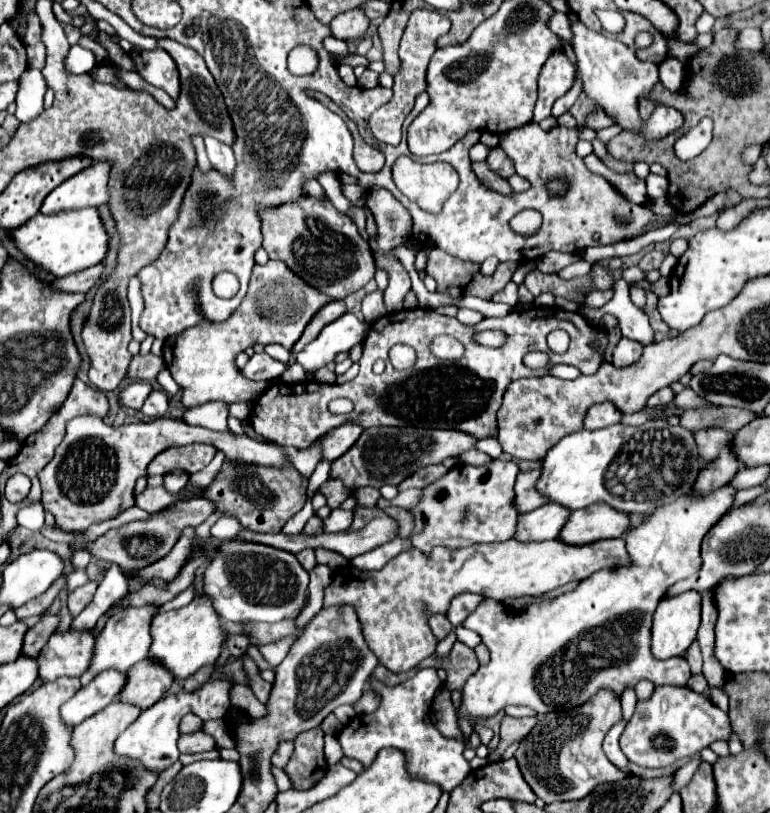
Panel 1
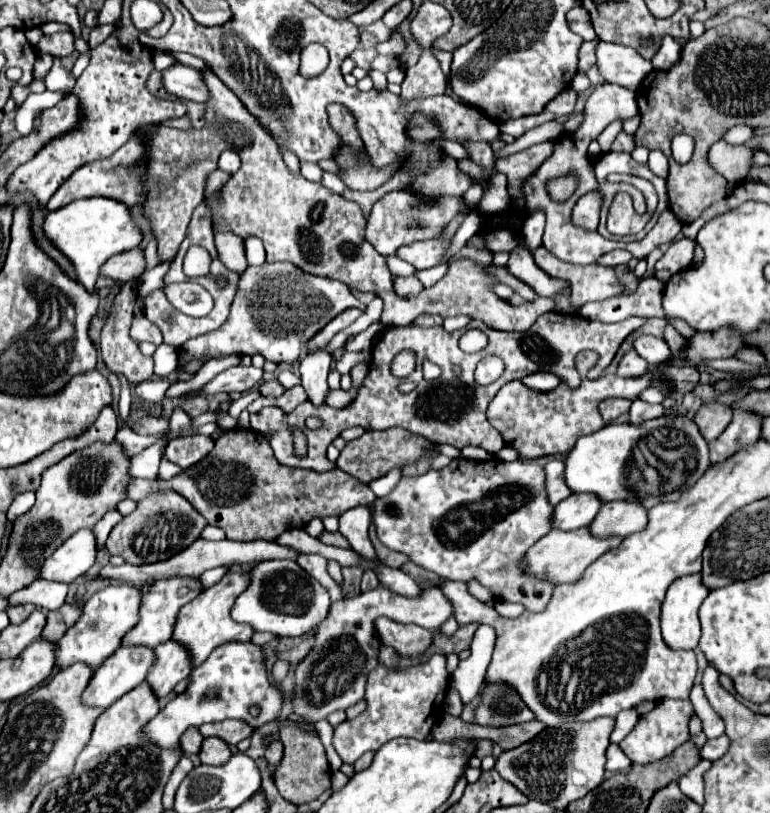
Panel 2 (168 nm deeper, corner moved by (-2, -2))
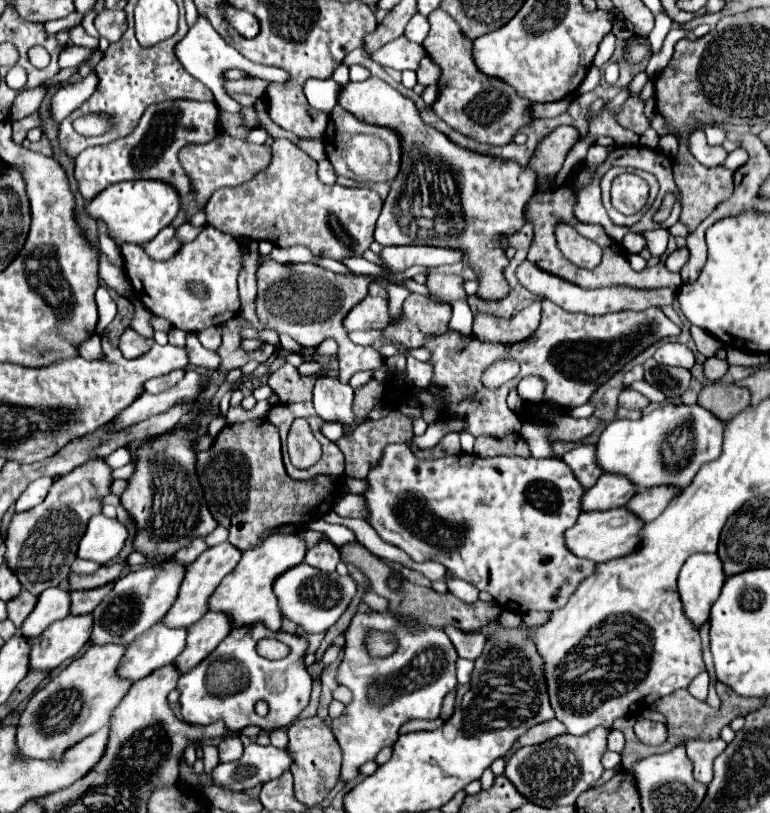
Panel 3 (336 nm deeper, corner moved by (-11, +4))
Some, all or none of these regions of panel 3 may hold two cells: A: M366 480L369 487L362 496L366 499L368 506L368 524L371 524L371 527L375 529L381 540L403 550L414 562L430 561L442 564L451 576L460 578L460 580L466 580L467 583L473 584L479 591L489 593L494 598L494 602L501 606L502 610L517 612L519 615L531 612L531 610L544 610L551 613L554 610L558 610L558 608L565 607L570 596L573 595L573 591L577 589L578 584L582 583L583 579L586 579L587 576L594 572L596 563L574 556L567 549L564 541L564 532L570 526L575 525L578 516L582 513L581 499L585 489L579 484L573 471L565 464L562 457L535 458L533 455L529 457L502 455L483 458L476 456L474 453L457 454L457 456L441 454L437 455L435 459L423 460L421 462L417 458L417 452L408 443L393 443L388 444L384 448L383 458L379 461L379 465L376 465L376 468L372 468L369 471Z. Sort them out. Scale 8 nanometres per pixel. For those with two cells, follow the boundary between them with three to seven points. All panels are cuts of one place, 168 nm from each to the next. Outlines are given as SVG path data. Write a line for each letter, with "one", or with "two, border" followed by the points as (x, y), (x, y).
A: one

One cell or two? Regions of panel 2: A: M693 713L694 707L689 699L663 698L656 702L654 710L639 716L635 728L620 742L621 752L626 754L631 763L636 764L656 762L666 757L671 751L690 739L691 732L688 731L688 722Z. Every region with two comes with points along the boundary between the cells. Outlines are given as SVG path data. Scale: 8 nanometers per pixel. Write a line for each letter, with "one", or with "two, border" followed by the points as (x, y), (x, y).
A: one

